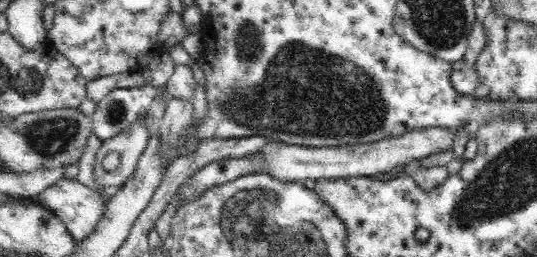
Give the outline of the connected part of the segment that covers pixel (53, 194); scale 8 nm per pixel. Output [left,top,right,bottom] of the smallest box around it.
[38,176,104,240]

